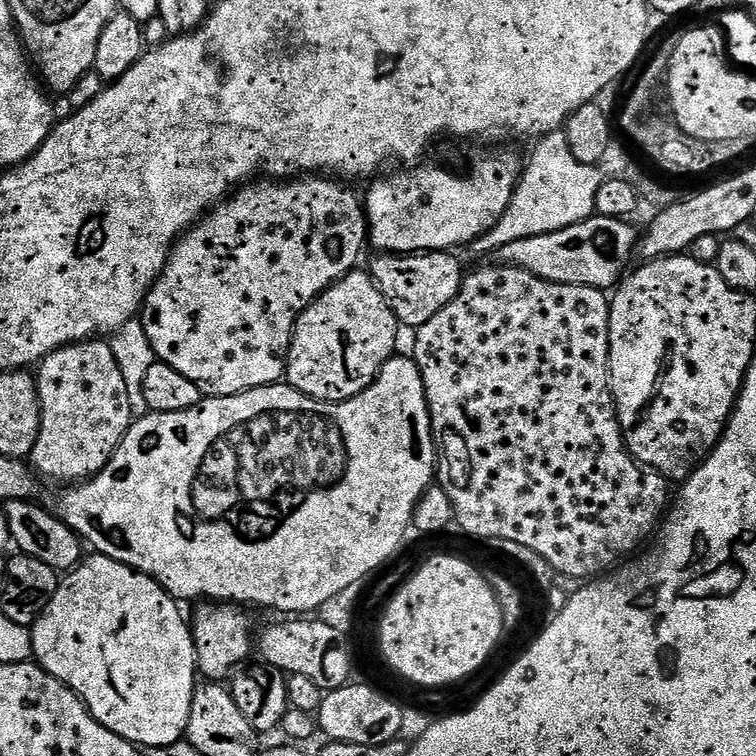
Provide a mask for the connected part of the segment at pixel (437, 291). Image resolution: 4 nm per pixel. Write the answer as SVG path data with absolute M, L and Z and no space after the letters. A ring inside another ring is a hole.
M386 252L373 255L370 271L372 280L382 290L382 298L394 310L397 321L405 329L420 328L442 306L446 306L458 294L460 285L464 283L465 269L460 269L459 255L447 252L421 252L419 254L397 254ZM408 327L408 328L407 328Z

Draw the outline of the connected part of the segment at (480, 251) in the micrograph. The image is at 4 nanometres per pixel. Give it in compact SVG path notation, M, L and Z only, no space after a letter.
M563 130L539 137L534 147L536 149L532 157L529 160L527 157L523 165L520 180L510 198L510 206L506 206L506 214L502 214L502 218L490 231L467 244L466 253L470 259L476 260L487 252L488 255L494 254L506 246L506 242L518 242L518 238L534 238L538 234L566 230L566 226L574 226L594 215L598 186L602 179L599 167L578 162L578 158L574 158Z

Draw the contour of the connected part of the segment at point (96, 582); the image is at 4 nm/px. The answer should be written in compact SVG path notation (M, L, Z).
M85 555L80 563L63 577L60 589L54 594L54 598L50 598L50 606L46 606L46 610L37 618L36 623L31 625L32 655L35 663L45 668L54 678L58 678L58 682L62 682L75 696L79 696L84 701L85 706L88 707L88 713L99 724L106 726L106 730L118 734L123 740L129 740L131 744L144 750L168 748L171 744L181 743L188 730L190 706L198 687L196 647L194 646L189 621L186 616L184 620L183 614L180 613L181 605L176 597L171 596L157 580L109 556L91 555Z

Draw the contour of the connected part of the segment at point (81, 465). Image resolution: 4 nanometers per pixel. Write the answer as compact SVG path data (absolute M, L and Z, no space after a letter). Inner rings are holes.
M104 338L67 344L40 361L38 371L34 379L40 395L40 429L31 467L59 486L91 480L110 462L134 419L114 351Z

